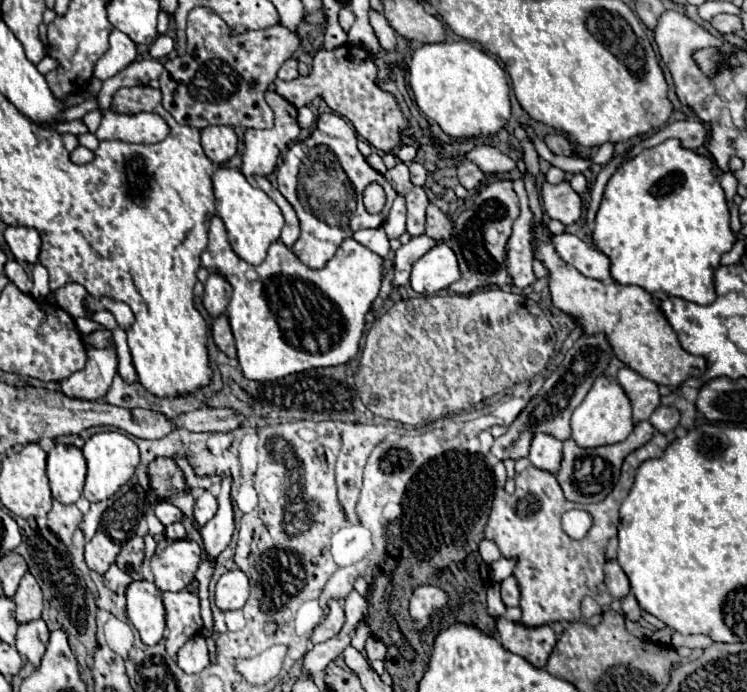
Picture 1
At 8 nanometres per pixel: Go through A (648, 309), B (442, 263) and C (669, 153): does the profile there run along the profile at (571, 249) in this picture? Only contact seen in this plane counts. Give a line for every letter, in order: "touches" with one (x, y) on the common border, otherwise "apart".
A: touches (570, 263)
B: apart
C: touches (606, 257)

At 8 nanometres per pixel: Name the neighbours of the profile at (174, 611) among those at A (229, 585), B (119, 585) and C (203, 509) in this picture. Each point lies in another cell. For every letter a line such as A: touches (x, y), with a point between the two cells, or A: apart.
A: apart
B: apart
C: apart

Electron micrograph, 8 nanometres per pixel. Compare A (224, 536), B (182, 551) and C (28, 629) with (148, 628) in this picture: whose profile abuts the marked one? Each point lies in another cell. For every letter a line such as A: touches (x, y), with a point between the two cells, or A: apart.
A: apart
B: touches (157, 587)
C: apart

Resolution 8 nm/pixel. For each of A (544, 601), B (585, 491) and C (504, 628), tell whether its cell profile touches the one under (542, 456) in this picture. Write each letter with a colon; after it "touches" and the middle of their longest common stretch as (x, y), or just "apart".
A: touches (543, 469)
B: touches (562, 457)
C: apart

